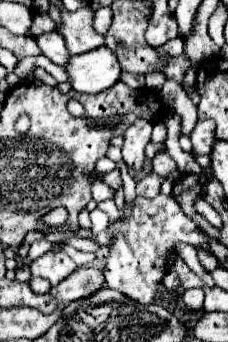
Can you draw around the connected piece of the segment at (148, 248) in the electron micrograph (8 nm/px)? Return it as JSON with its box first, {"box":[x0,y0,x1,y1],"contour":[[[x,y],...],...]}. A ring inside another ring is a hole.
{"box":[103,194,209,304],"contour":[[[159,194],[155,198],[137,196],[135,206],[131,210],[125,210],[125,214],[117,222],[109,224],[109,232],[115,234],[115,242],[111,244],[111,254],[109,254],[107,266],[103,270],[105,282],[107,282],[109,288],[115,288],[115,290],[127,294],[129,298],[133,298],[139,304],[151,304],[153,298],[157,296],[159,282],[165,276],[165,254],[167,254],[167,250],[173,248],[175,242],[187,242],[187,244],[191,244],[195,248],[209,250],[207,238],[199,232],[199,226],[189,216],[183,214],[179,202],[175,202],[173,196],[165,196],[165,194]]]}

